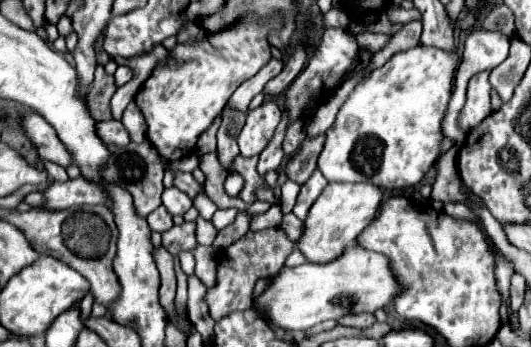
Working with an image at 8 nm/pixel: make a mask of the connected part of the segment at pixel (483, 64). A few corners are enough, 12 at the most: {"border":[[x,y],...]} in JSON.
{"border":[[476,28],[464,42],[454,92],[442,132],[456,148],[464,142],[458,128],[466,84],[482,70],[506,60],[510,38]]}

